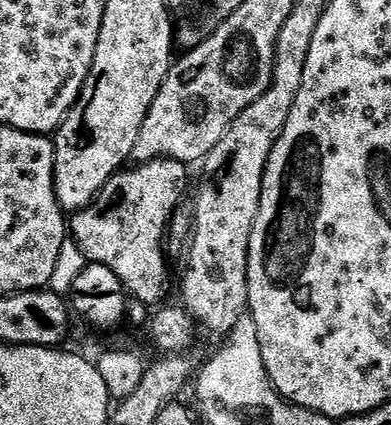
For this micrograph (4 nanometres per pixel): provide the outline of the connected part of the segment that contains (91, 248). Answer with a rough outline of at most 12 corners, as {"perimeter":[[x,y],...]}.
{"perimeter":[[189,167],[121,169],[70,238],[129,295],[168,290],[164,233]]}

